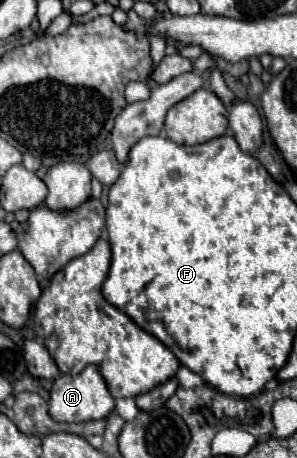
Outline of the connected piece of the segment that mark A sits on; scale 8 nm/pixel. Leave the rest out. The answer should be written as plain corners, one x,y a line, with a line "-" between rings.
88,365
78,375
60,375
50,391
50,417
54,421
80,423
92,419
106,419
114,409
114,397
110,395
104,377
96,369
96,365

